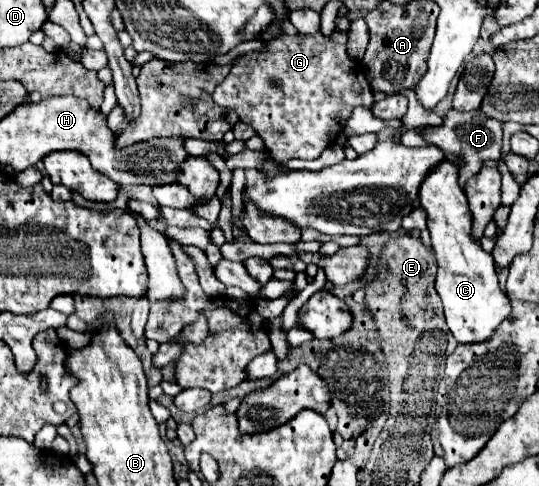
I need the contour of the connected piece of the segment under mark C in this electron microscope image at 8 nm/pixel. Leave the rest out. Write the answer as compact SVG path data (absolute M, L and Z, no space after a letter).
M442 162L428 174L420 188L420 204L428 212L428 230L438 260L436 292L444 302L446 324L460 344L486 342L510 316L510 300L498 286L492 254L484 252L472 234L472 212L464 190L458 186L456 166Z

